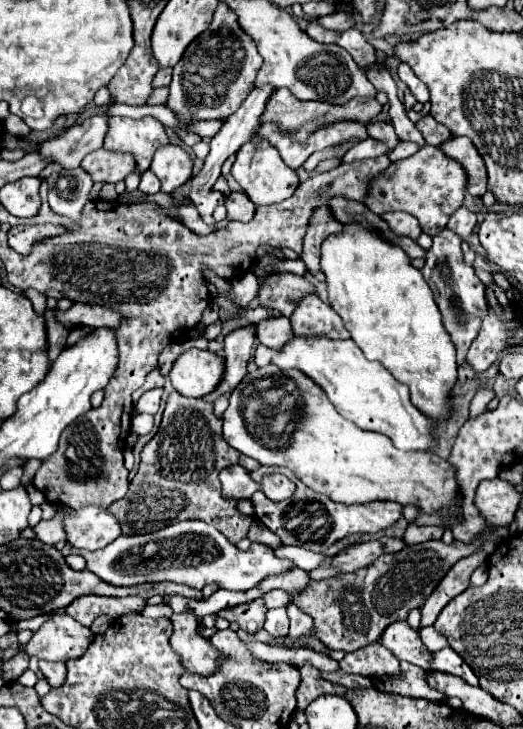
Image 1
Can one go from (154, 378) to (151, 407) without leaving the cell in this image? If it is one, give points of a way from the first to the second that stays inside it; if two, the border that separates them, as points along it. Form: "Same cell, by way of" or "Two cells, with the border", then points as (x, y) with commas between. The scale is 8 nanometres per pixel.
Two cells, with the border (137, 403), (139, 398), (146, 391), (149, 391), (153, 388), (162, 388)

